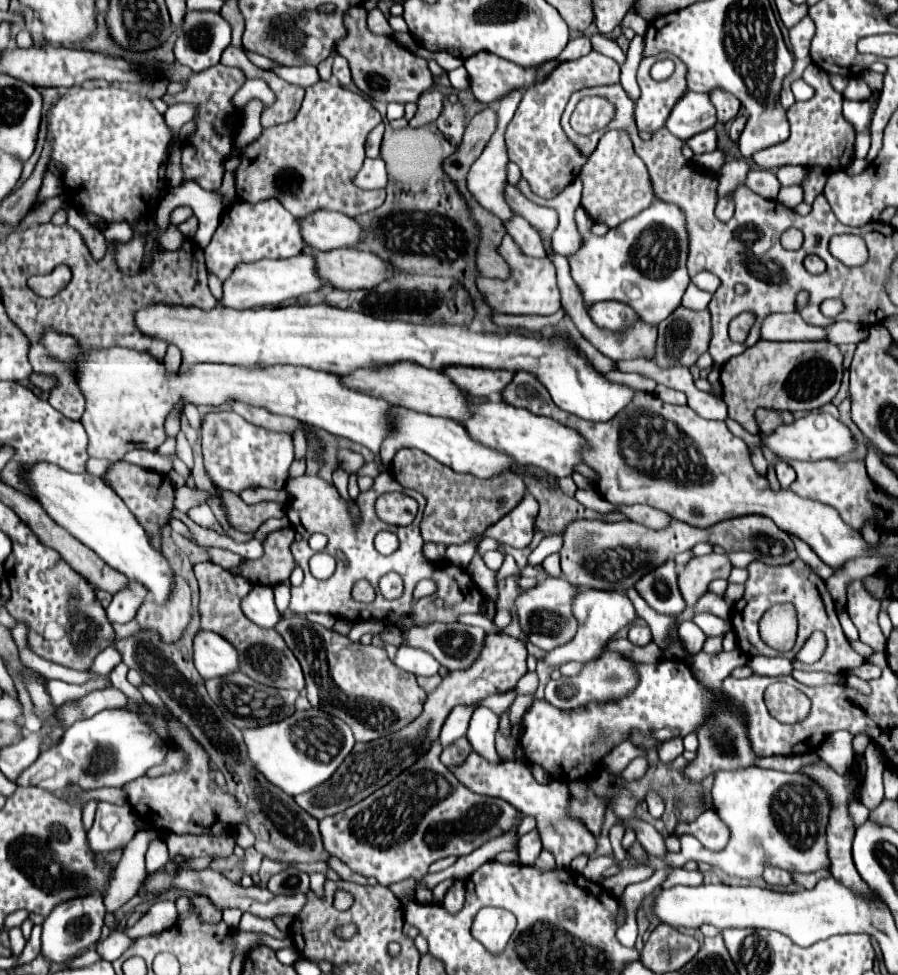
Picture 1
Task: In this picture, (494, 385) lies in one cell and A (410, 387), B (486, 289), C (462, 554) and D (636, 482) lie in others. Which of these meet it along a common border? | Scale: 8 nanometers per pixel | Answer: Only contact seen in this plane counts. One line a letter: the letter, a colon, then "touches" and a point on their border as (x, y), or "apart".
A: touches (452, 382)
B: apart
C: apart
D: touches (507, 384)

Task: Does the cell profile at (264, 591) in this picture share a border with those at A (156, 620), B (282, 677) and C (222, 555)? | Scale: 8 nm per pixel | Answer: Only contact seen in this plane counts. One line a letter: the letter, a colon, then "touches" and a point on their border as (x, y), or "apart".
A: apart
B: touches (249, 618)
C: apart

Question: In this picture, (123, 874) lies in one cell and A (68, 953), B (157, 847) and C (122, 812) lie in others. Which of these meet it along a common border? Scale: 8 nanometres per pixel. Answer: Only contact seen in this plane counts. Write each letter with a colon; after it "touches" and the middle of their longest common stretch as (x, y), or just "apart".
A: touches (104, 904)
B: touches (145, 853)
C: touches (130, 840)

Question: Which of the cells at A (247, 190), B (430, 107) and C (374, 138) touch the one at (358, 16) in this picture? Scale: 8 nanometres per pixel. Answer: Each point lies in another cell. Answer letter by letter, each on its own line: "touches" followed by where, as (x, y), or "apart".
A: touches (361, 93)
B: touches (422, 94)
C: apart

